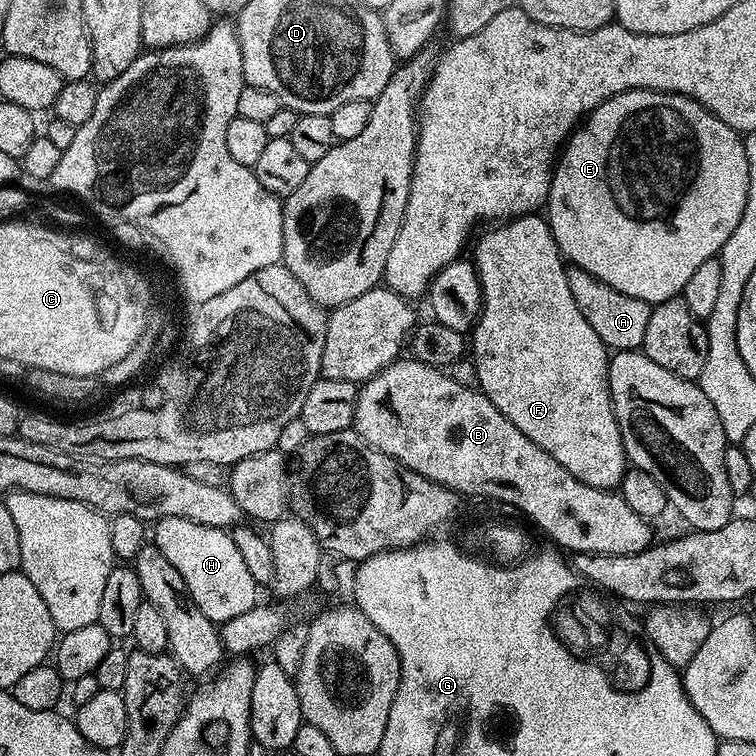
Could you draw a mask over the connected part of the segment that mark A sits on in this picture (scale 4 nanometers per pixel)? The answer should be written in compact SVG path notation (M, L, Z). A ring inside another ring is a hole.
M569 267L567 273L570 294L574 294L574 302L578 302L578 310L582 310L582 318L590 322L594 334L602 338L605 348L609 350L643 349L653 305L642 302L638 298L630 298L630 294L622 294L614 290L614 286L594 278L594 274L581 268Z

